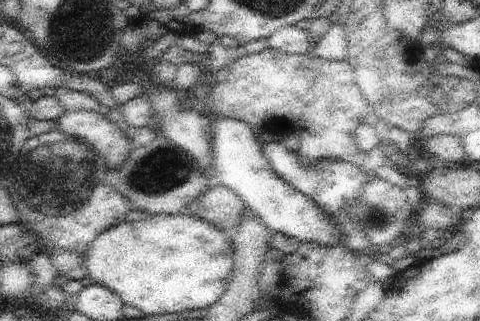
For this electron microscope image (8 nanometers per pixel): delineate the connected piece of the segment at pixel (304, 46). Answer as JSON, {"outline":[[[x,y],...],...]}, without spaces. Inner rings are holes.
{"outline":[[[296,25],[280,27],[267,41],[269,48],[281,50],[286,54],[313,52],[313,47],[316,45],[308,31]]]}

